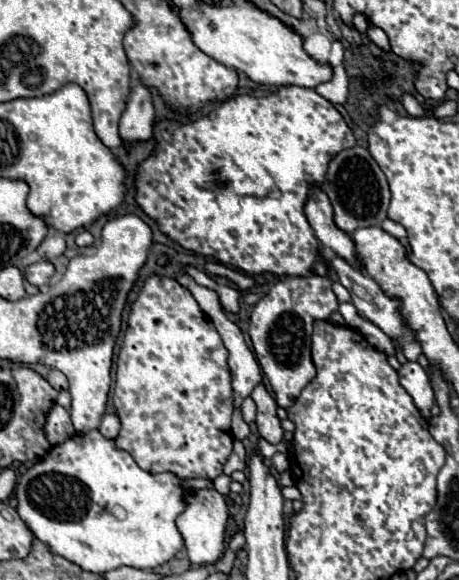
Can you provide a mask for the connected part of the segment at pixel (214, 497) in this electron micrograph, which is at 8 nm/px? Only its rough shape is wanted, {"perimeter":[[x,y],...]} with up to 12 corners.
{"perimeter":[[193,489],[177,517],[193,563],[215,563],[229,519],[215,489]]}

